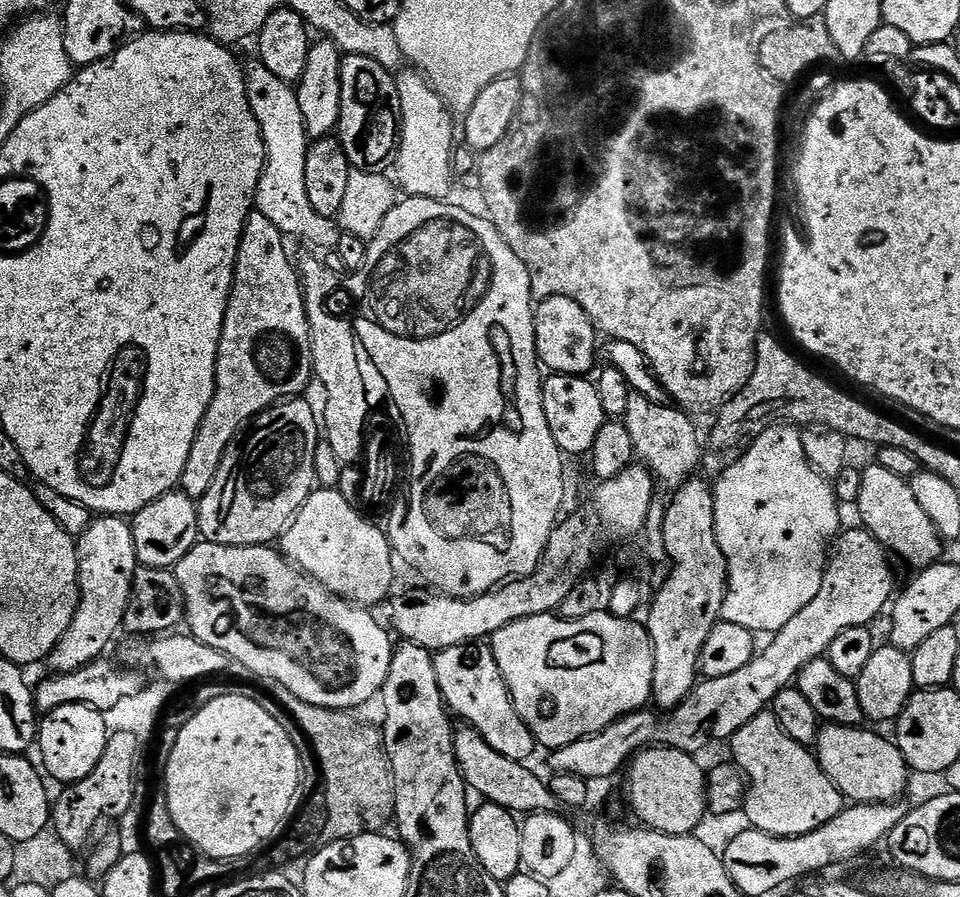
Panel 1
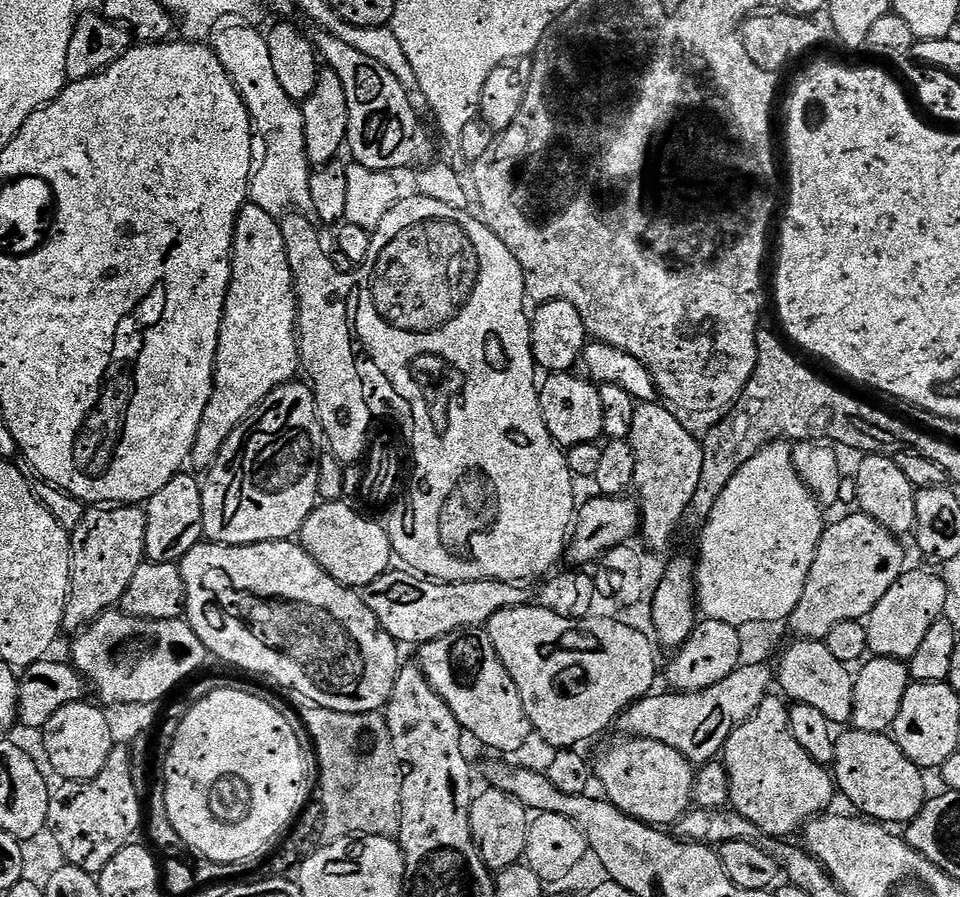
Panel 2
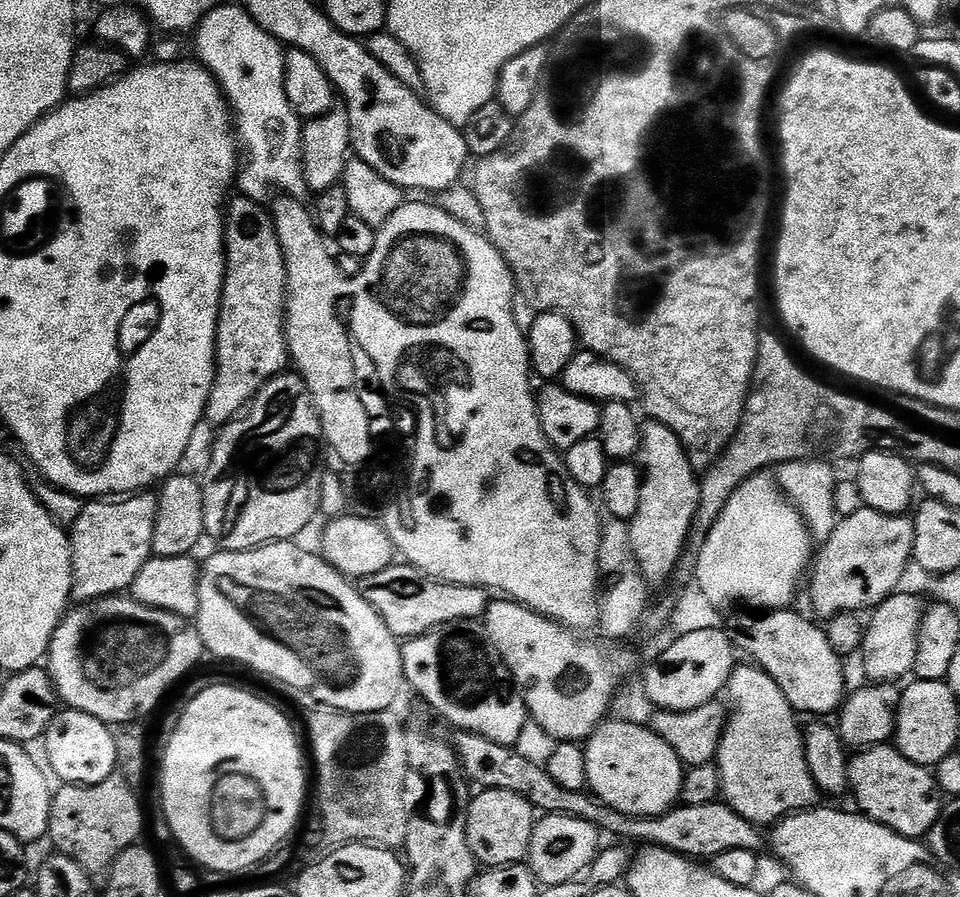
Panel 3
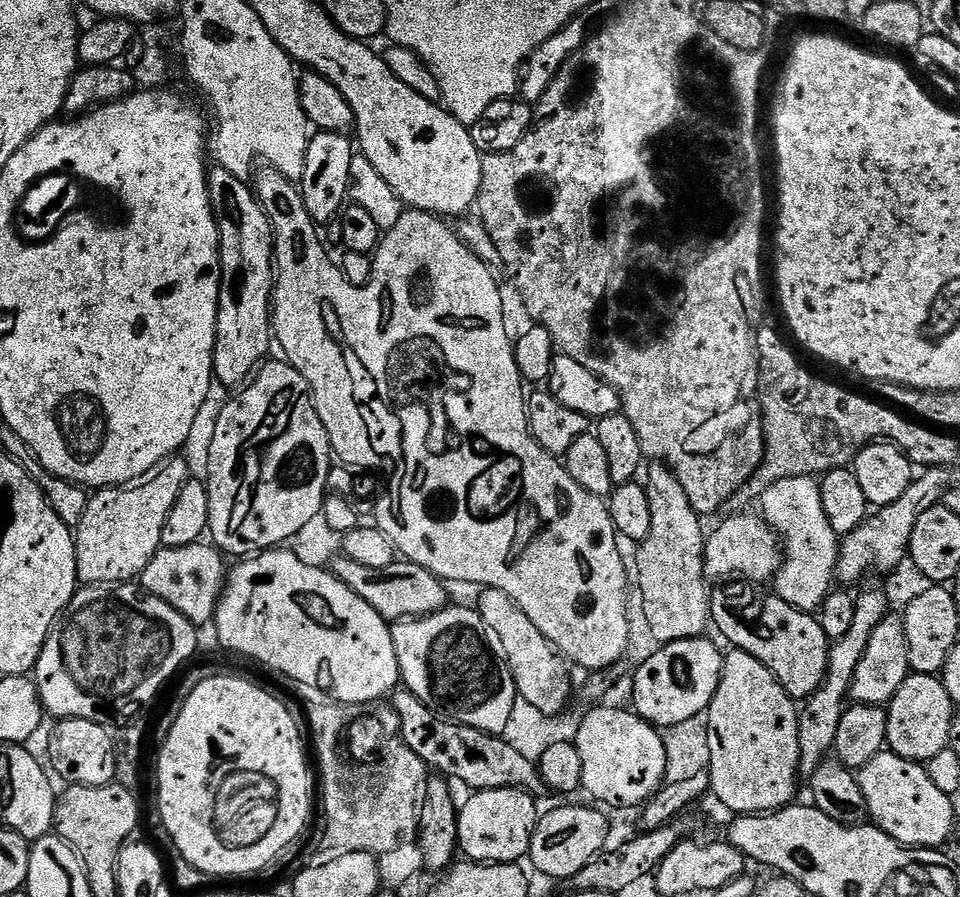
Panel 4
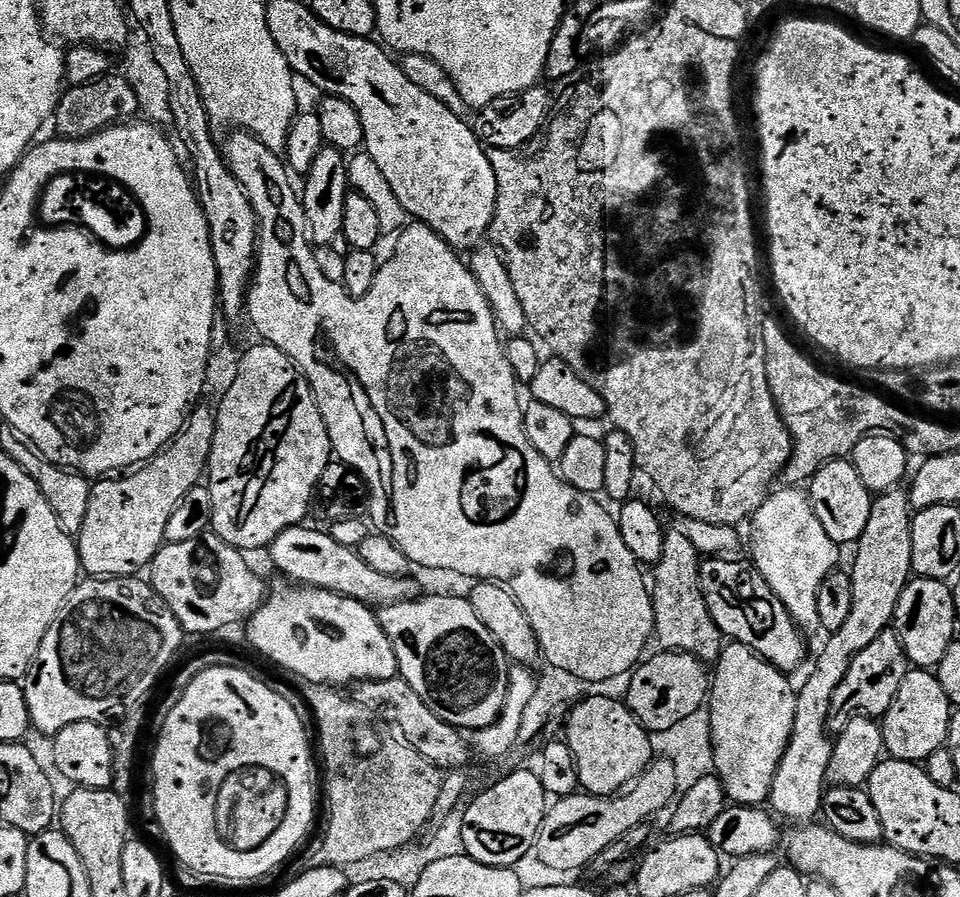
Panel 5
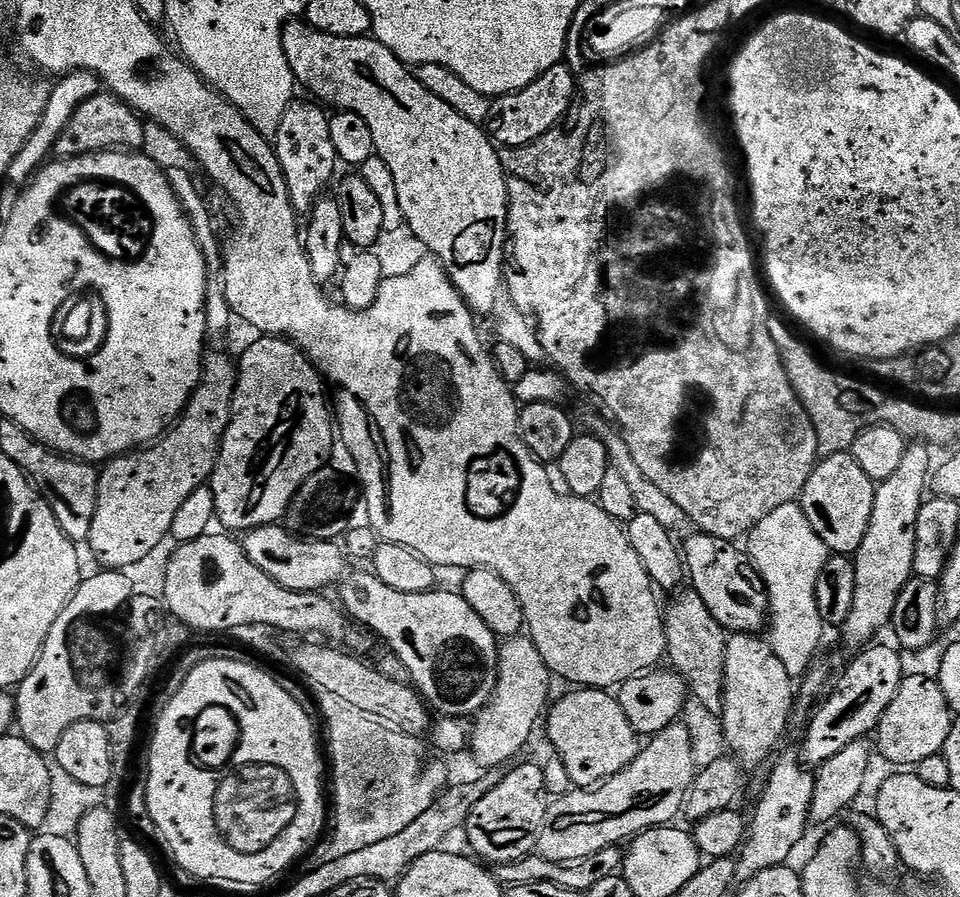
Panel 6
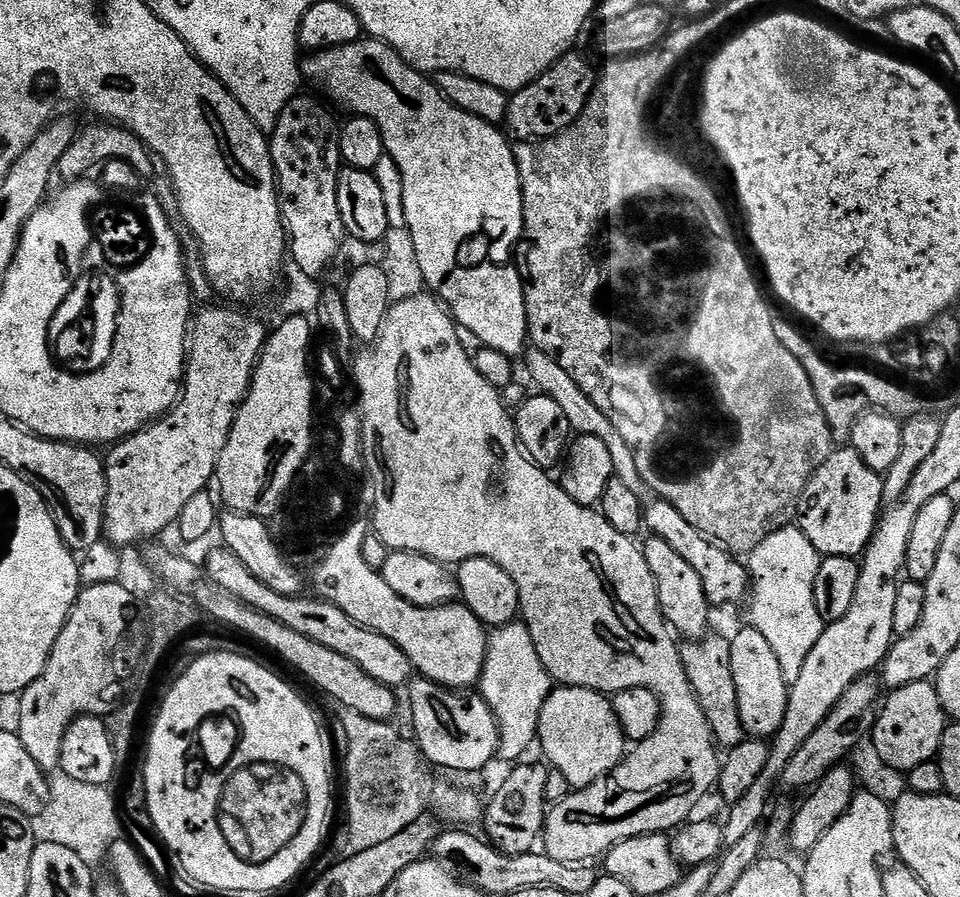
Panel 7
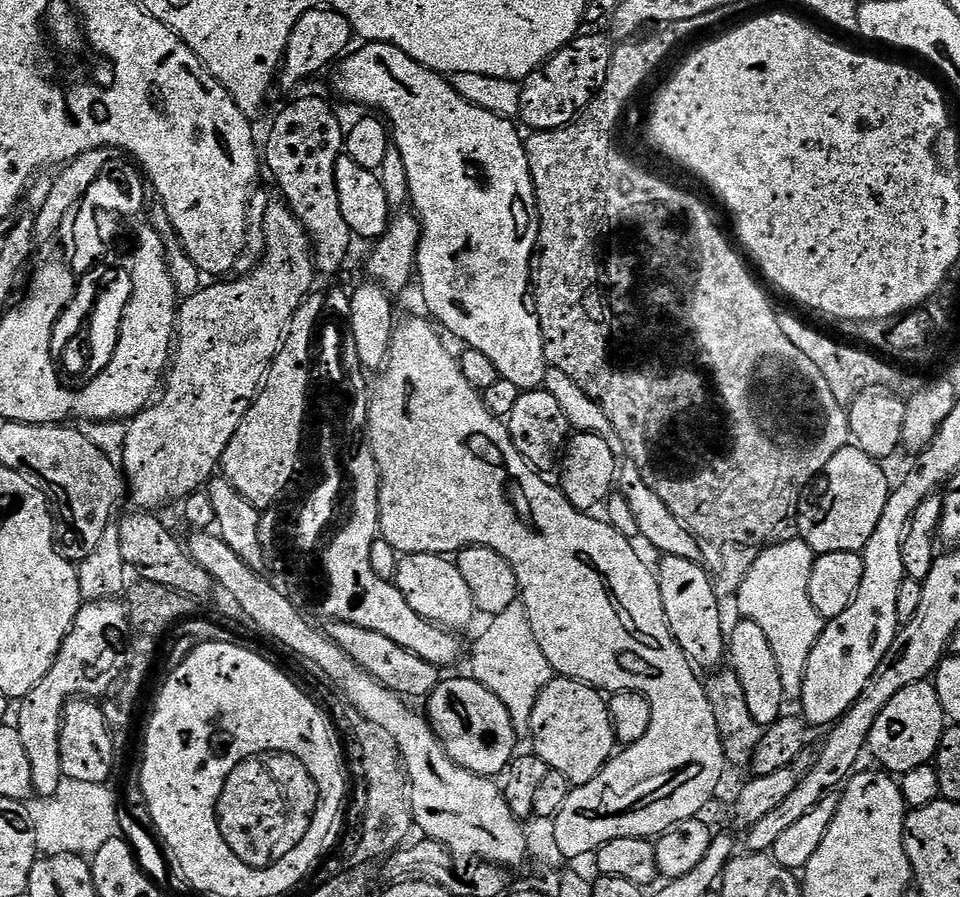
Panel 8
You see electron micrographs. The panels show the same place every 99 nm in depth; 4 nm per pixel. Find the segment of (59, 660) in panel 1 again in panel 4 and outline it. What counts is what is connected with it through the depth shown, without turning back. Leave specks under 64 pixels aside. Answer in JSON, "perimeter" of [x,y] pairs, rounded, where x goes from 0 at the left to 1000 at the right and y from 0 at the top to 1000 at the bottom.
{"perimeter":[[[176,512],[166,525],[155,530],[149,537],[123,544],[106,544],[93,552],[90,573],[85,573],[85,582],[77,590],[79,645],[84,652],[124,653],[130,649],[141,648],[150,639],[160,618],[169,610],[167,605],[169,586],[173,586],[173,577],[181,560],[185,560],[185,551],[190,548],[190,542],[194,542],[194,537],[198,534],[196,517],[188,512]]]}

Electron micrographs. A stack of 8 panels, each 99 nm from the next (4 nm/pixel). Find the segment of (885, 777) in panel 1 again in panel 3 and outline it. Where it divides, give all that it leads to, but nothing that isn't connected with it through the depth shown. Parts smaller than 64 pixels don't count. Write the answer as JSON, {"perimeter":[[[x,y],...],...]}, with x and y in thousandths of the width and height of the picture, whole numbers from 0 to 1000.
{"perimeter":[[[914,829],[911,834],[893,837],[883,848],[883,877],[886,886],[892,886],[893,899],[891,900],[899,909],[906,911],[907,914],[913,914],[916,919],[922,919],[924,923],[941,932],[966,933],[967,926],[979,910],[981,892],[977,886],[974,864],[964,853],[945,847],[938,839],[938,835],[932,832]]]}

